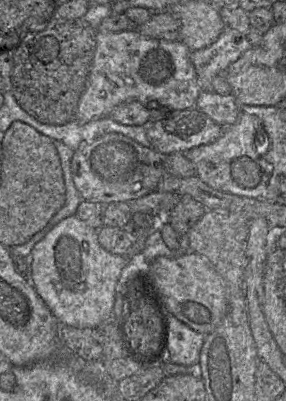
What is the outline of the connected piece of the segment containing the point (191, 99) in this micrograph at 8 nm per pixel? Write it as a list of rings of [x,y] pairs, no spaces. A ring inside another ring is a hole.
[[[137,29],[117,33],[96,31],[94,57],[75,120],[86,124],[106,118],[116,106],[128,100],[137,100],[147,107],[150,122],[167,117],[162,111],[194,108],[201,89],[190,53],[189,48],[179,40],[145,37]]]

